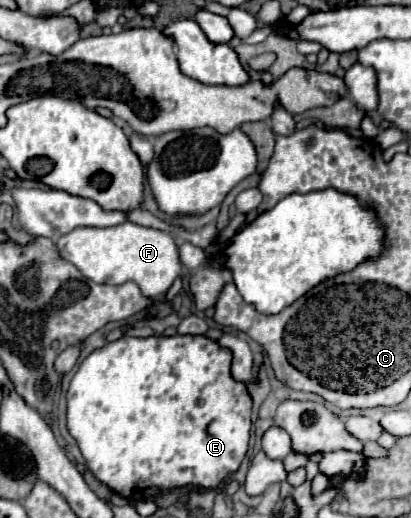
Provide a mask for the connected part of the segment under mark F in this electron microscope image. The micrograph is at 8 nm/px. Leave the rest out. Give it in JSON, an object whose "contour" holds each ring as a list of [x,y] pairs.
{"contour":[[[122,222],[110,228],[80,226],[64,234],[58,242],[60,254],[68,258],[78,270],[98,284],[124,284],[128,280],[136,282],[144,296],[166,294],[174,280],[182,274],[182,262],[178,246],[168,232],[144,228],[134,222]]]}

